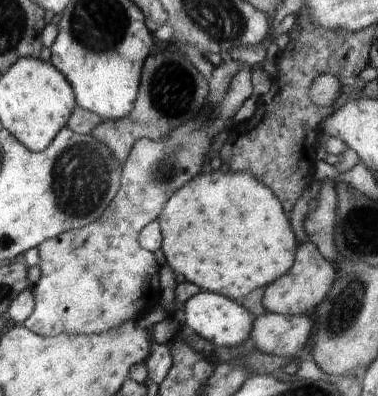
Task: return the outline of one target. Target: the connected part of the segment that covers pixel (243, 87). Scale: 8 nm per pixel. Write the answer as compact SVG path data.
M242 68L229 82L223 101L218 105L218 112L213 116L203 114L195 119L175 126L166 137L158 140L138 139L124 161L120 186L99 219L85 227L63 232L60 236L43 241L39 248L39 269L41 277L33 286L34 310L22 323L30 332L43 337L59 334L102 334L125 325L131 320L140 320L144 315L157 309L162 301L160 286L160 265L153 253L143 249L138 242L140 231L149 222L155 221L163 211L167 200L195 176L201 174L204 159L210 153L213 137L225 130L228 120L241 109L241 105L251 97L251 68Z

